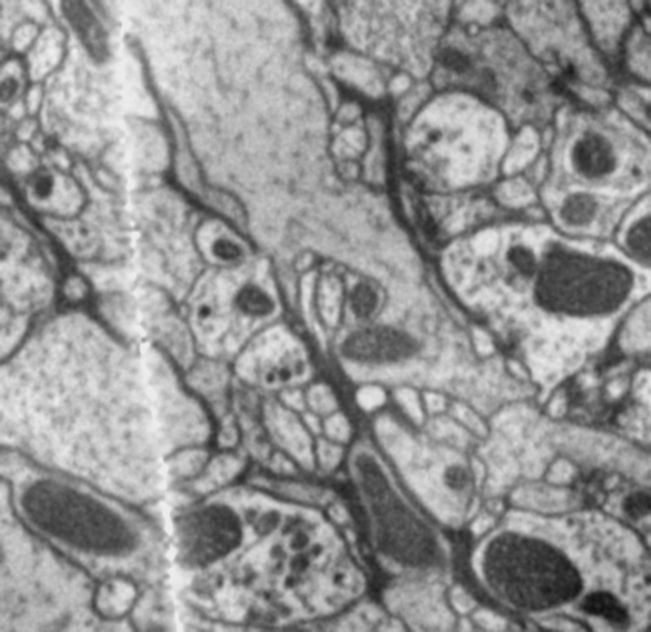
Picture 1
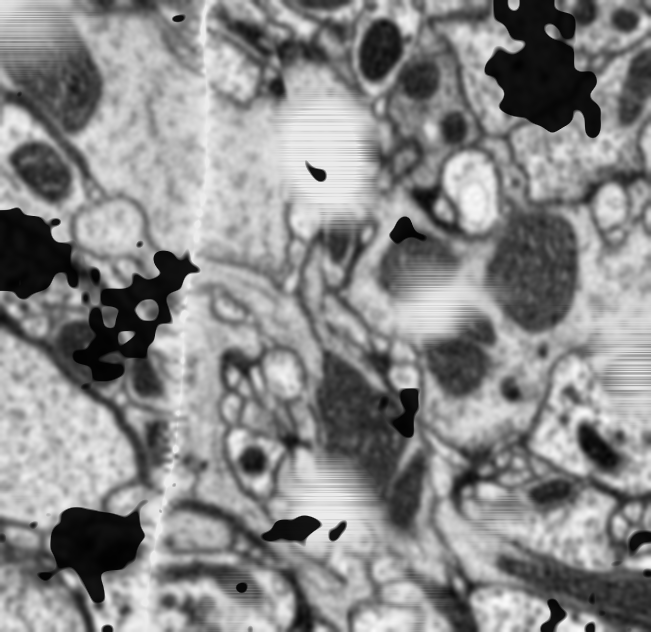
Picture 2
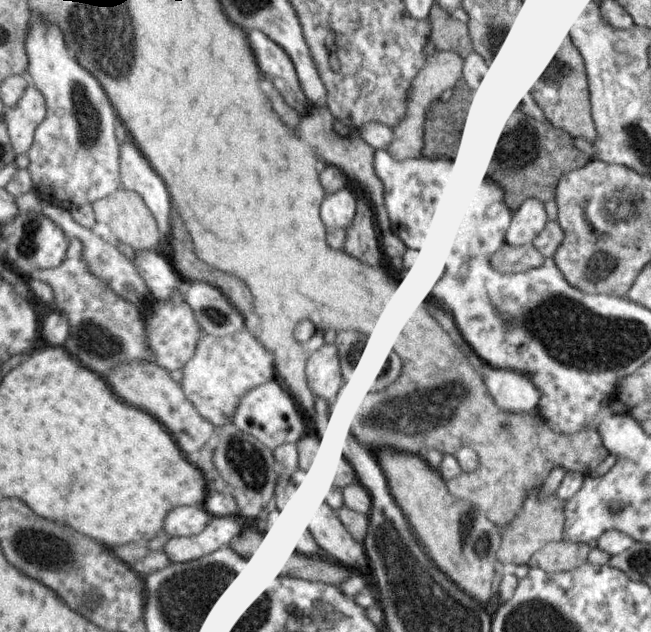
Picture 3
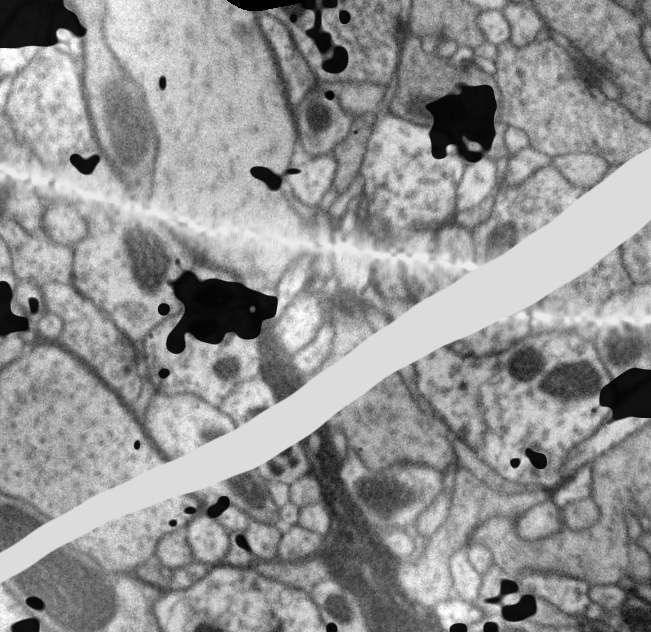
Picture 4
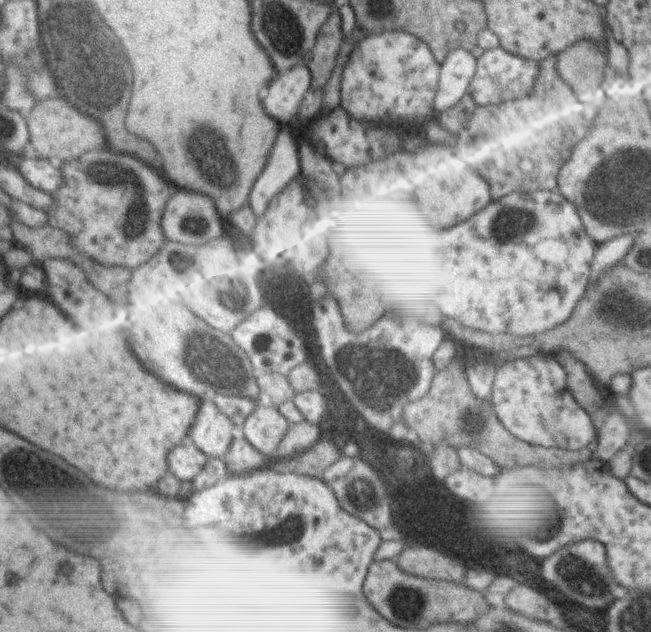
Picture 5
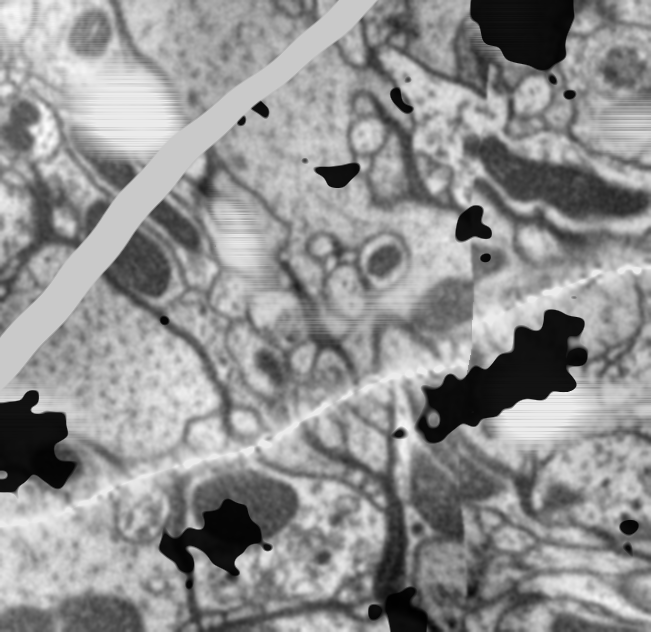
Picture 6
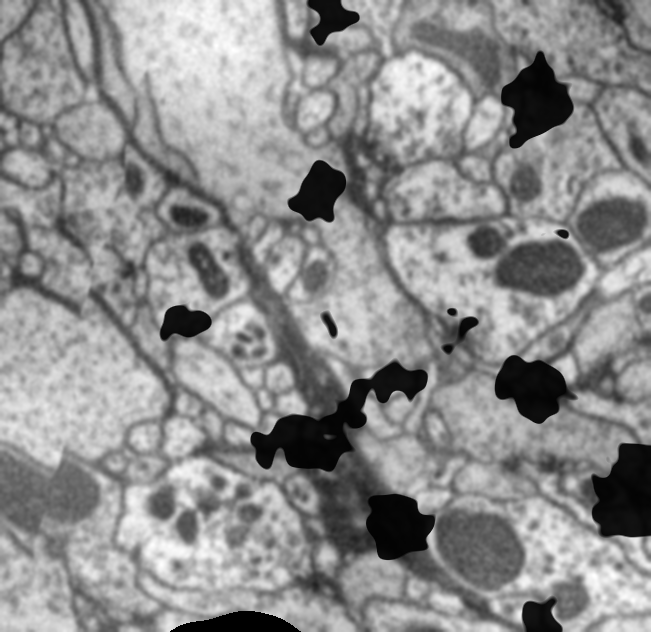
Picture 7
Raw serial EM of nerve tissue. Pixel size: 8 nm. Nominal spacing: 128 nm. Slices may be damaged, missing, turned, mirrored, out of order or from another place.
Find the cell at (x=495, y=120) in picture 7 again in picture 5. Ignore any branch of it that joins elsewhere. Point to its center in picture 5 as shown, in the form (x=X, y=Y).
(x=458, y=68)

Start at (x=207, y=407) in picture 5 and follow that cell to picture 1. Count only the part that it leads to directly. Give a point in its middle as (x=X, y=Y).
(x=227, y=468)

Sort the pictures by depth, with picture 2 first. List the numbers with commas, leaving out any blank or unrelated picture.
2, 6, 3, 1, 7, 4, 5

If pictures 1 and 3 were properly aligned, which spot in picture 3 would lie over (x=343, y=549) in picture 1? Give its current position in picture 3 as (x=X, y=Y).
(x=372, y=623)

